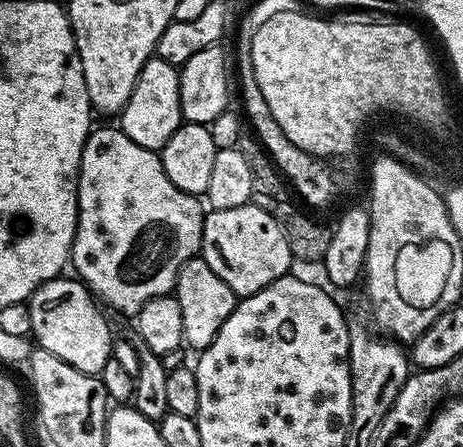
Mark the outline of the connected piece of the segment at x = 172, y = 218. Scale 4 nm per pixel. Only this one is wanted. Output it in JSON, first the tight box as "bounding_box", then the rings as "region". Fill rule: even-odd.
{"bounding_box":[72,127,203,315],"region":[[[121,127],[95,128],[86,139],[82,165],[78,168],[78,226],[72,250],[73,272],[107,306],[110,304],[118,313],[136,315],[144,303],[173,294],[180,267],[184,267],[188,259],[199,256],[203,216],[203,202],[193,193],[180,191],[180,187],[168,179],[162,158],[155,150],[132,143]]]}

